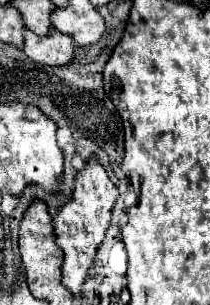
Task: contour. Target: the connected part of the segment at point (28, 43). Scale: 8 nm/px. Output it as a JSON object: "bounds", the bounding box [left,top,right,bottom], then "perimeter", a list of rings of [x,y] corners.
{"bounds":[22,27,74,65],"perimeter":[[[50,27],[50,35],[40,37],[32,31],[24,31],[22,51],[34,63],[42,65],[68,65],[74,57],[74,43],[70,35],[64,35]]]}

